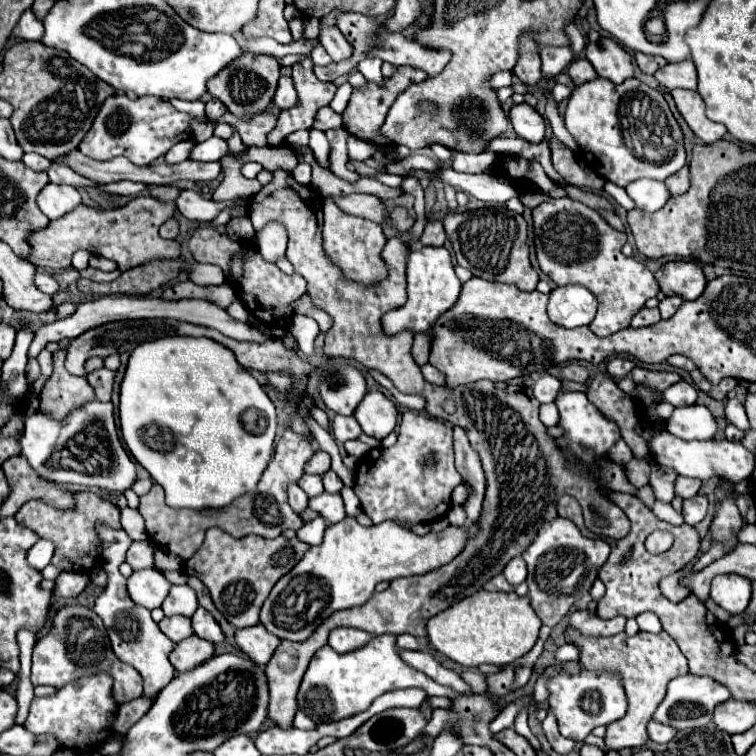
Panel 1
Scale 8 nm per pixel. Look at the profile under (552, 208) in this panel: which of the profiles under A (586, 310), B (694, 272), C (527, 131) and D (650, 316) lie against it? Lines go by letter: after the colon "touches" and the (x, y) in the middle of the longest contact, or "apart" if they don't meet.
A: touches (590, 291)
B: touches (656, 280)
C: apart
D: touches (635, 314)

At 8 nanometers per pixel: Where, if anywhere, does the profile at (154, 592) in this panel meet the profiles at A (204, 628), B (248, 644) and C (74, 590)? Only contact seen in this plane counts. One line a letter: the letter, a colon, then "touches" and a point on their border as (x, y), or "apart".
A: apart
B: apart
C: apart

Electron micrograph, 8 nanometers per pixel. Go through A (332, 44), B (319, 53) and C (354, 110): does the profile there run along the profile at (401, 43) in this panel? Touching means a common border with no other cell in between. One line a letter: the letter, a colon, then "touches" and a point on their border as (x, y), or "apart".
A: touches (349, 44)
B: touches (323, 65)
C: touches (414, 67)

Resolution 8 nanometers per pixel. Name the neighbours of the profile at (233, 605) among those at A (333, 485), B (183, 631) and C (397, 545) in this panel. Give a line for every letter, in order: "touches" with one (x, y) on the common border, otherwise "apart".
A: apart
B: apart
C: touches (278, 580)

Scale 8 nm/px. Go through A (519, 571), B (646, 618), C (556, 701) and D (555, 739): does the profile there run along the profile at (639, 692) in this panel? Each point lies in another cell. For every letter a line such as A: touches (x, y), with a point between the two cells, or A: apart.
A: apart
B: touches (651, 631)
C: touches (621, 686)
D: apart

